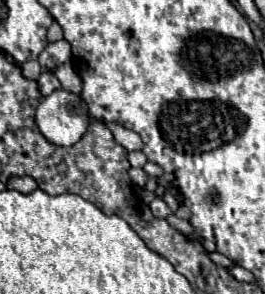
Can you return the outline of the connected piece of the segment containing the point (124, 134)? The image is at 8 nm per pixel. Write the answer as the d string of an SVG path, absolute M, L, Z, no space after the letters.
M106 123L106 127L112 131L112 135L114 135L114 139L122 145L122 147L126 147L128 151L136 151L136 149L142 149L142 139L140 139L140 135L136 135L134 131L130 131L130 129L126 129L126 127L122 127L120 123Z

